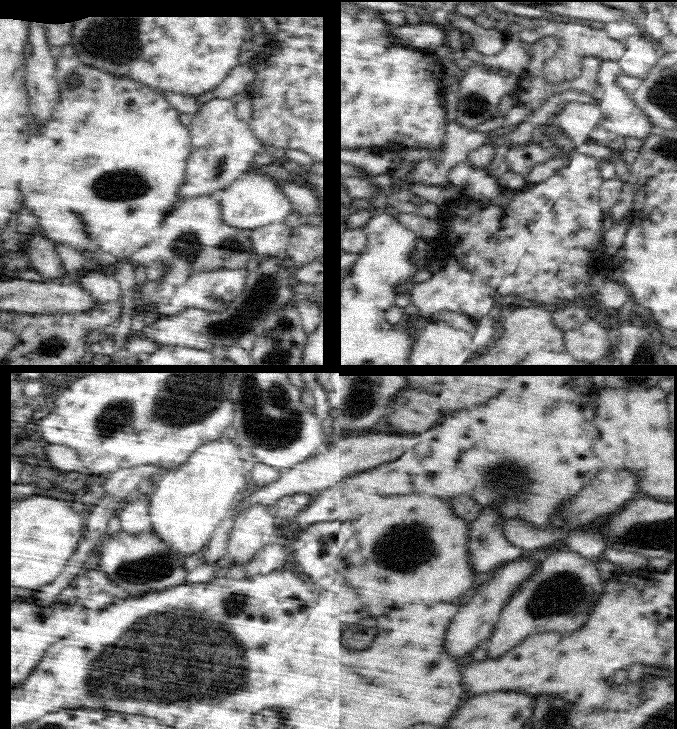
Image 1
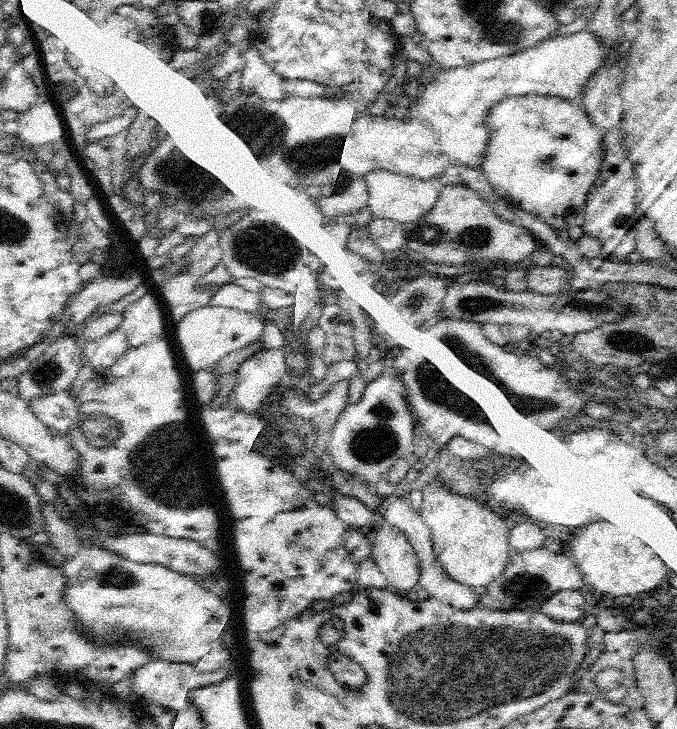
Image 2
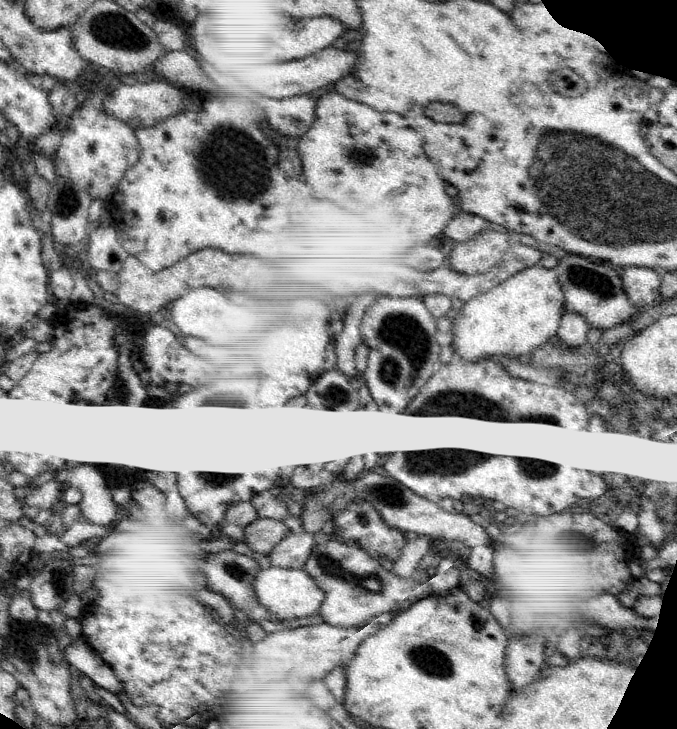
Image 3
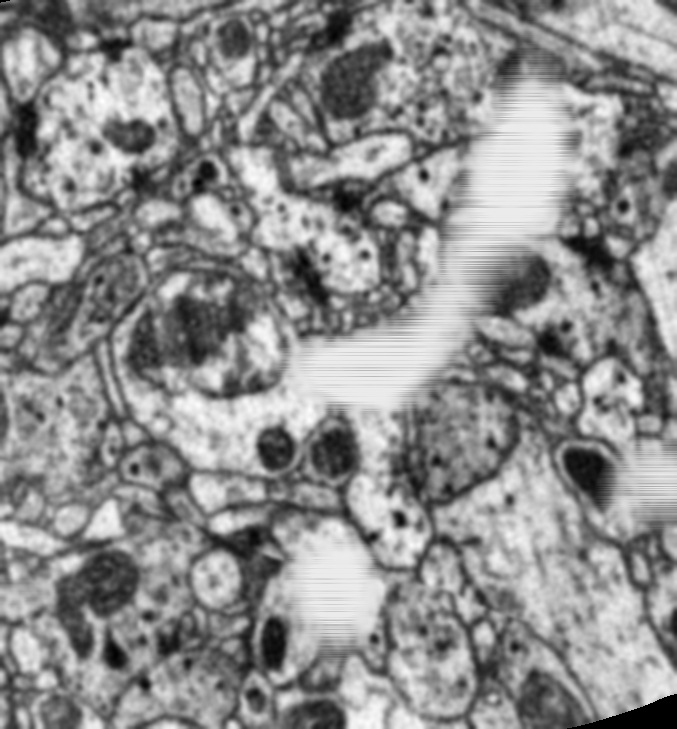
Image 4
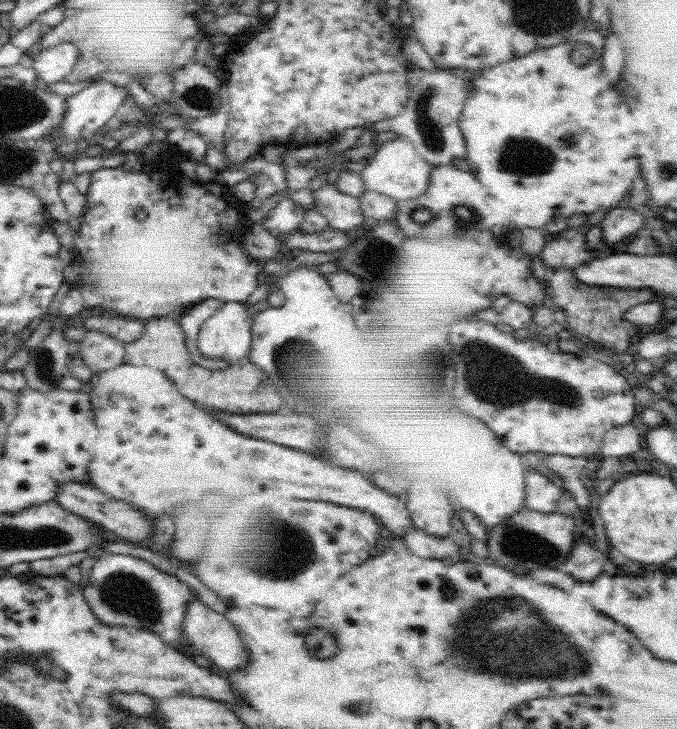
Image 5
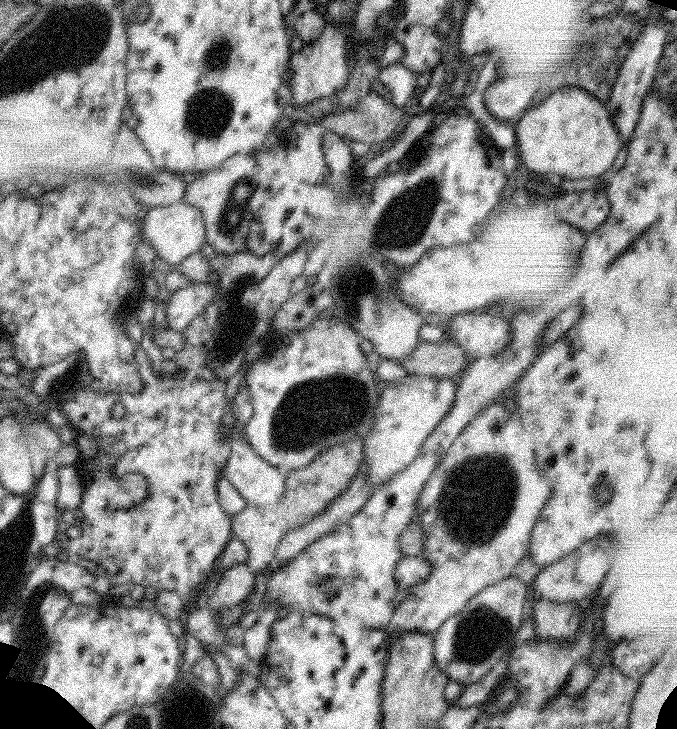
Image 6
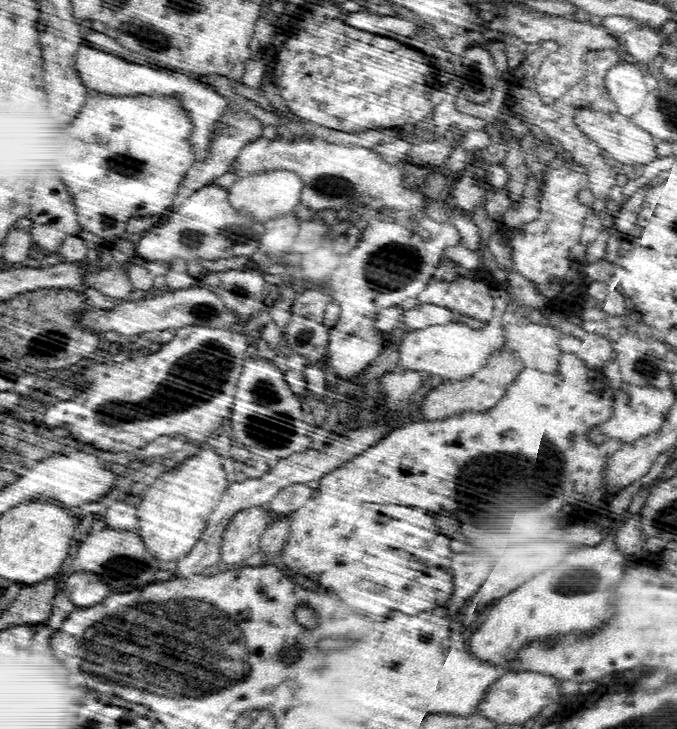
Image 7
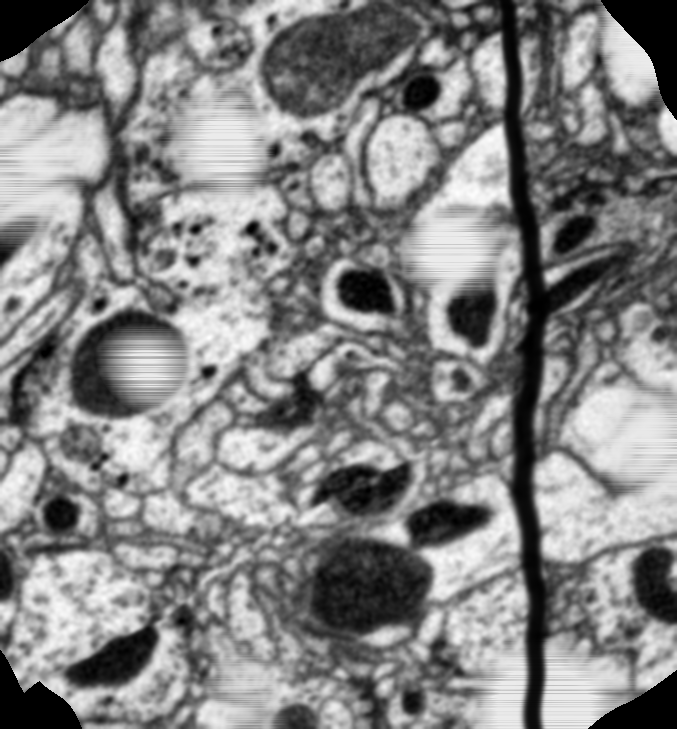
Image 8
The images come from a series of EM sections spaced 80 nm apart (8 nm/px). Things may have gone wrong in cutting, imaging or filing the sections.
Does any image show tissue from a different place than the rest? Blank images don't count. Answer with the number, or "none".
4

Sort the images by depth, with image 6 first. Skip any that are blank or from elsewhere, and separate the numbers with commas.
6, 5, 1, 3, 7, 2, 8

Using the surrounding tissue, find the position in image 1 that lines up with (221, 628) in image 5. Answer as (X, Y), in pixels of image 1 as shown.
(459, 627)

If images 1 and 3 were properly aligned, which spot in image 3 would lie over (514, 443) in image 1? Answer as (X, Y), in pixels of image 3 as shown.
(212, 197)

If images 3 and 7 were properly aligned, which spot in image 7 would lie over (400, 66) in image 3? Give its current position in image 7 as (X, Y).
(406, 666)

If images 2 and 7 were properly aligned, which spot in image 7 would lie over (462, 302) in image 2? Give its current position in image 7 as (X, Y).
(201, 304)

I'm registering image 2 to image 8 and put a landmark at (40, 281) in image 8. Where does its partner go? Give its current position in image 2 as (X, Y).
(157, 580)

